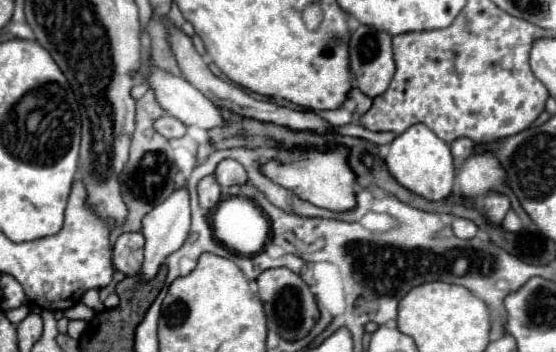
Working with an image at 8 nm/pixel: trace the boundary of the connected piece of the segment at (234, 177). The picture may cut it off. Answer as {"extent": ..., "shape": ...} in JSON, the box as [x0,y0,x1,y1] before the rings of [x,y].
{"extent":[215,160,247,188],"shape":[[[221,160],[215,170],[215,178],[223,188],[229,188],[233,184],[245,184],[247,172],[237,160]]]}

